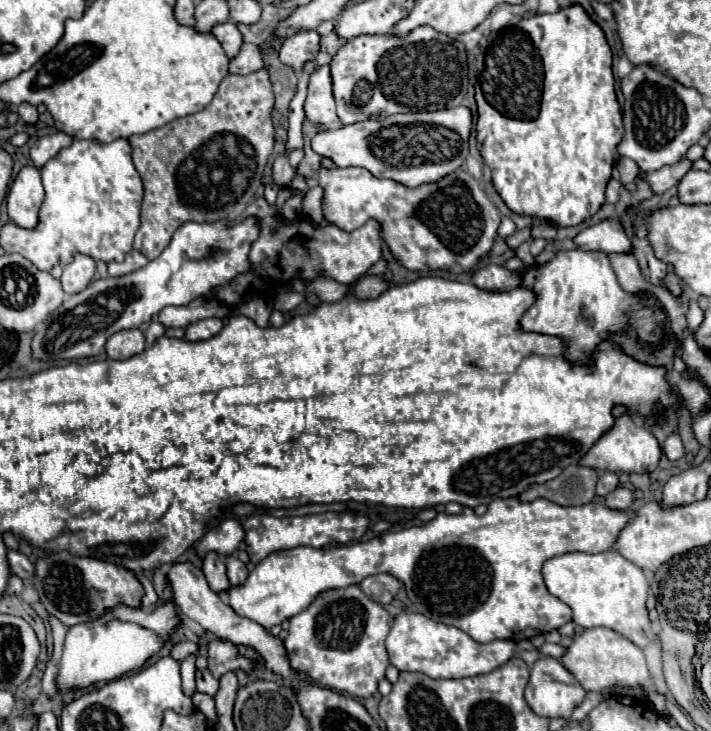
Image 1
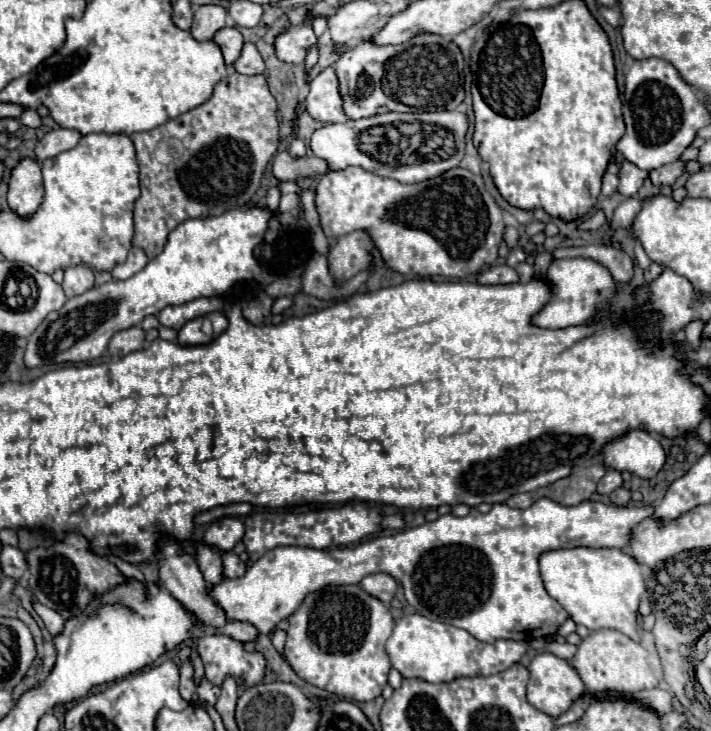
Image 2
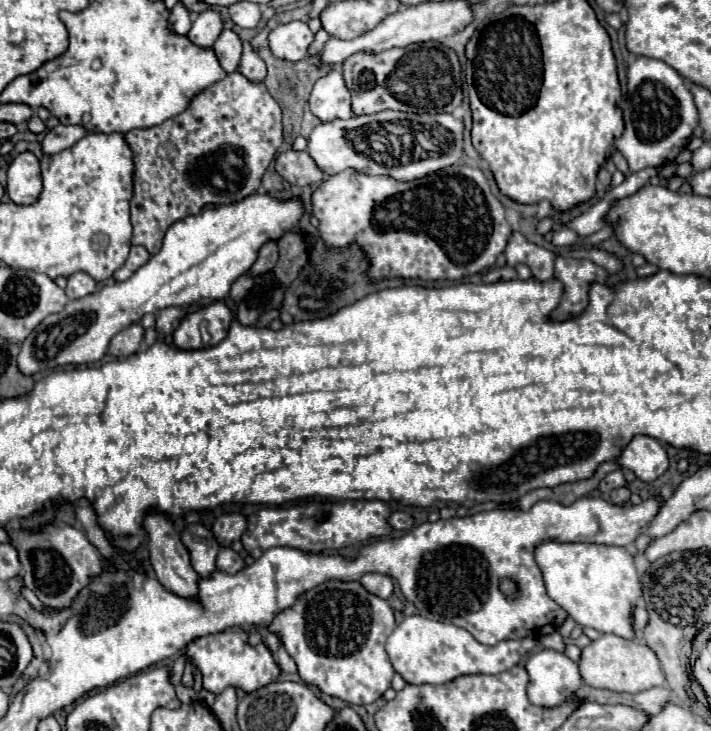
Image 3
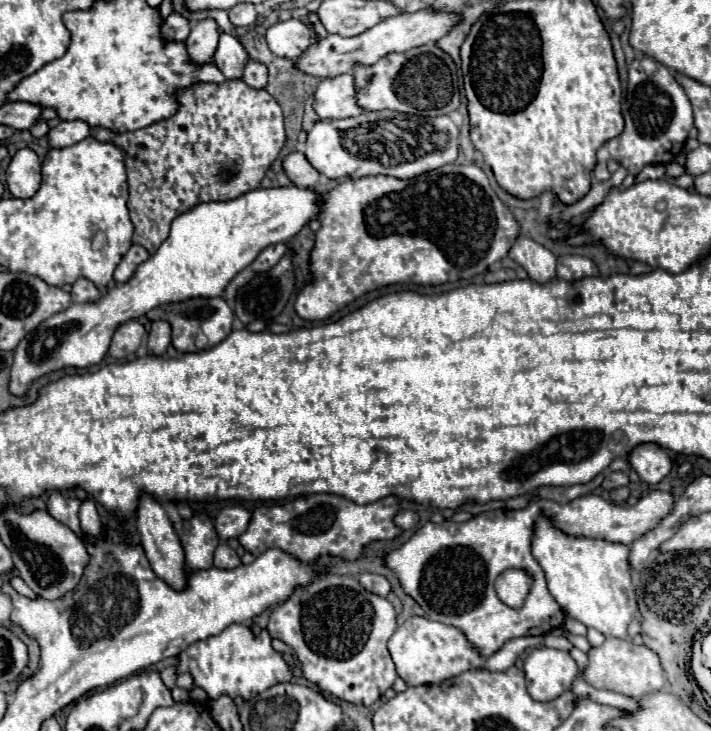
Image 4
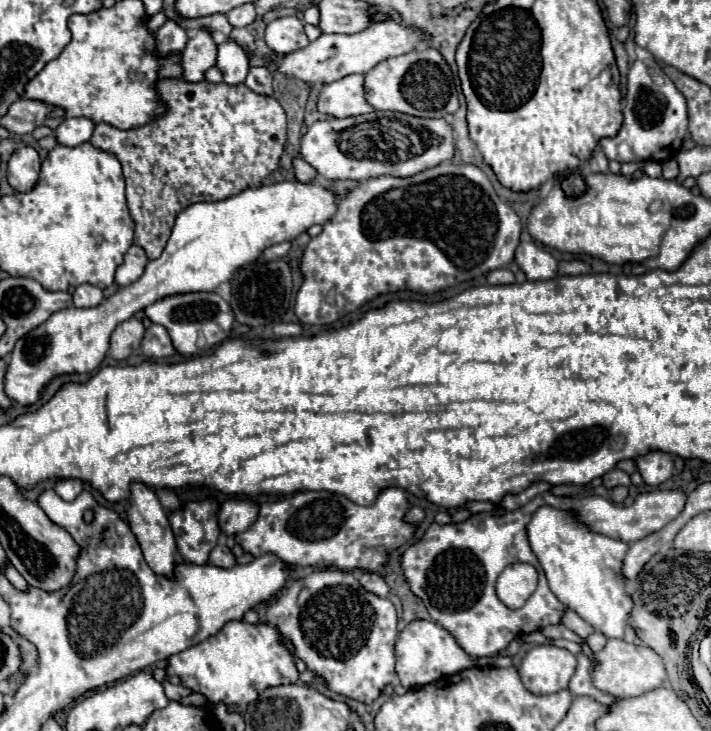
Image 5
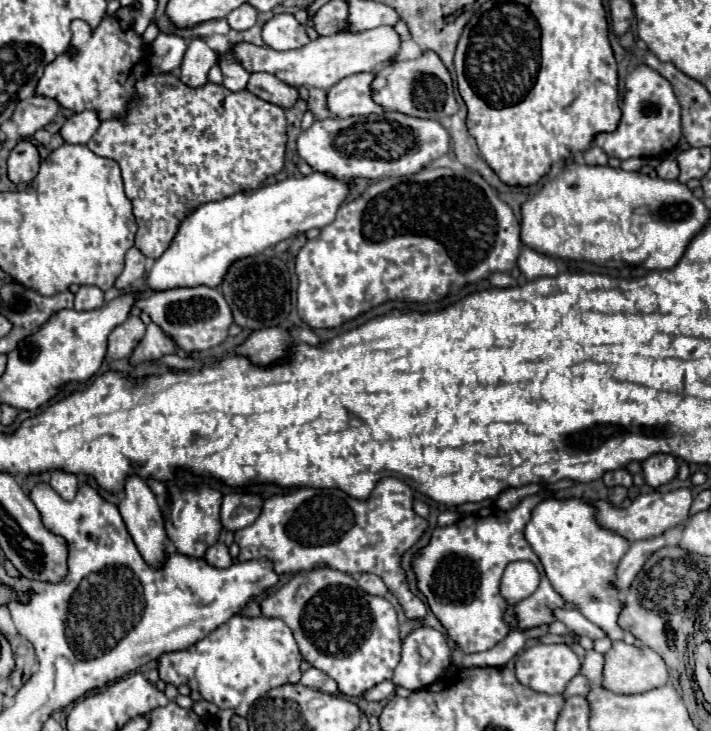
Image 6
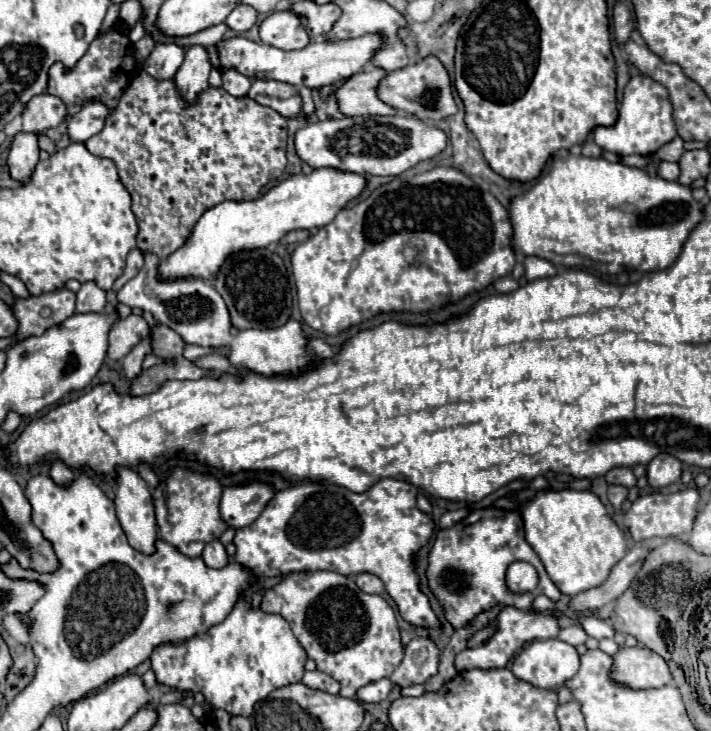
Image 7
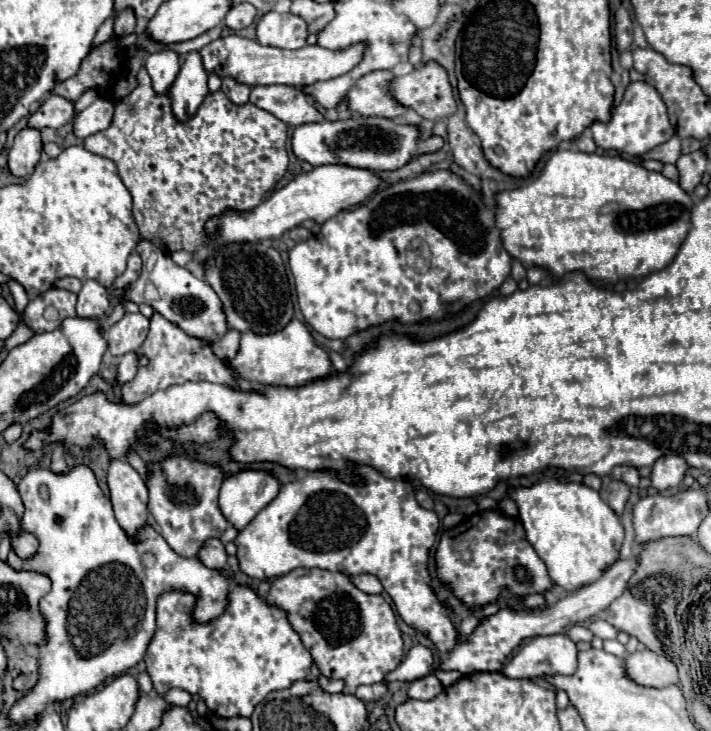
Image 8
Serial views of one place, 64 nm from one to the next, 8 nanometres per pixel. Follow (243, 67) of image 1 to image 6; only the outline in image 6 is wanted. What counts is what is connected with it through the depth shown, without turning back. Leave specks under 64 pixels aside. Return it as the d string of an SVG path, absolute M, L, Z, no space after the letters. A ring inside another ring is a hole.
M266 72L250 74L248 92L258 96L260 100L276 104L284 110L292 108L298 102L298 90L296 88L292 88L290 84L284 84L282 80L278 80L272 74L266 74Z

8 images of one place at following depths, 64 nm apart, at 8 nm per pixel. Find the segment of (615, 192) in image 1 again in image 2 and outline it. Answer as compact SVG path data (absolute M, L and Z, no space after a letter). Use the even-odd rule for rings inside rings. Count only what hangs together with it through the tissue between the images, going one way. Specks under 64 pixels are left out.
M606 172L602 178L602 196L612 196L616 192L616 186L618 186L618 176Z

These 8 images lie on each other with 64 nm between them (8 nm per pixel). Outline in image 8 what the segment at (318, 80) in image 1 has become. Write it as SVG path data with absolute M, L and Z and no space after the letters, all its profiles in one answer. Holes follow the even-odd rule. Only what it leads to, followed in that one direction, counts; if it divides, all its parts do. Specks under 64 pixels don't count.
M390 70L370 72L362 76L348 92L348 108L358 112L360 116L380 116L396 120L408 112L406 106L396 102L396 98L388 92L394 74Z

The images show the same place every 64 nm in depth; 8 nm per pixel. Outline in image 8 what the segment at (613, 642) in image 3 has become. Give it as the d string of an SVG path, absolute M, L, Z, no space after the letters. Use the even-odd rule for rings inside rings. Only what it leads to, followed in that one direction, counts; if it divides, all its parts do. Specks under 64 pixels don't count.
M640 650L626 656L624 662L628 676L632 676L632 680L642 686L666 688L672 684L680 684L676 664L664 654L656 654L652 650Z

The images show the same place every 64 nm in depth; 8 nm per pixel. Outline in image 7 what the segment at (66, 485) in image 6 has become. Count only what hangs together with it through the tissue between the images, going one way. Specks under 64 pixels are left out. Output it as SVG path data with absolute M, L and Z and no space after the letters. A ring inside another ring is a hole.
M54 456L52 468L50 468L50 476L52 476L52 480L56 480L56 484L68 484L68 480L72 480L74 472L72 472L62 460L58 460L58 458Z

